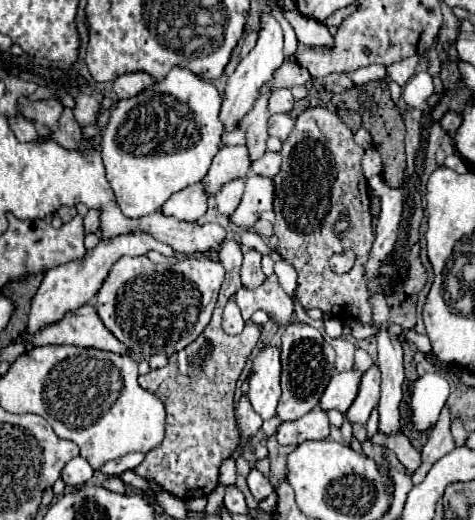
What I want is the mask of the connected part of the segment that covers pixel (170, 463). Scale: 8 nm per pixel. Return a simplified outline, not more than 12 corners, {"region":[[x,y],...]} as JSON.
{"region":[[239,243],[207,329],[139,385],[165,439],[133,471],[183,501],[207,497],[239,439],[235,385],[261,335],[223,331]]}

